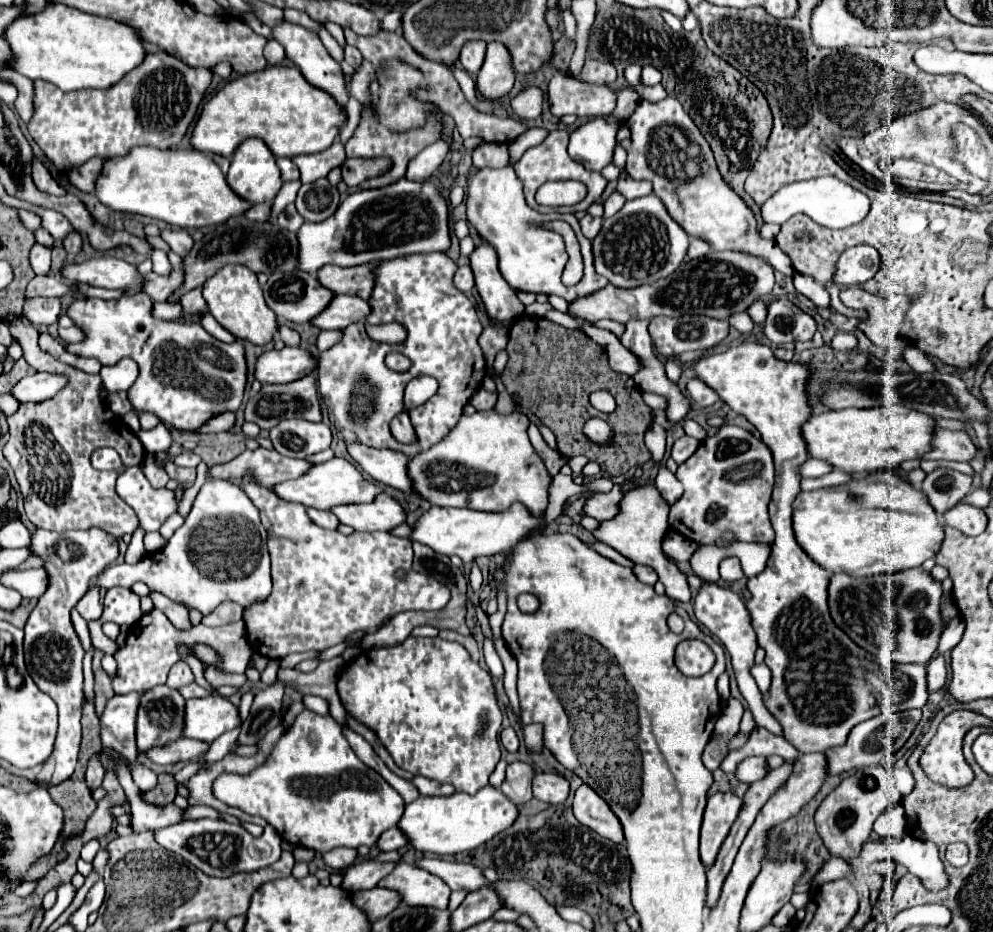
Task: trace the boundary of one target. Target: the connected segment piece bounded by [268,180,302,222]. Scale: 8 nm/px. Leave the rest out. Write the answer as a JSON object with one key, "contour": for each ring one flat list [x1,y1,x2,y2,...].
{"contour":[[294,180,294,182,284,182,284,186,280,188,280,192,278,192,278,196,274,198,274,204,272,204,272,214,270,214,270,218,268,218,268,222,274,222,276,220,276,216,288,206,288,204,292,204,294,200,296,200,296,192,298,192,298,188,302,186,302,182,300,180]]}

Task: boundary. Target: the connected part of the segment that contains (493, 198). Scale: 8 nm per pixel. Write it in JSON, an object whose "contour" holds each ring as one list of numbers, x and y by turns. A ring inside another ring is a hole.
{"contour":[[472,168,470,176,468,176,468,194,466,194,466,210,468,210,468,222,476,228,476,232,496,250,498,254,498,266,500,266,500,272,502,276,506,278,506,282,518,292,518,290,524,290,524,292,534,292,534,294,556,294,556,296,562,296,564,300,574,300,574,298,580,298,580,296,586,296,586,294,592,294,600,288,604,288,608,284,606,278,598,276,596,270,594,270,594,264,592,264,592,242,588,238,584,238,584,234,580,232,580,228,576,230,576,226,572,224,572,220,566,220,566,218,560,218,560,216,544,216,536,210,532,210,526,200,524,200,524,194,522,194,522,184,520,180,516,178,514,174,514,168],[546,220,566,220,572,230,576,232,576,238,580,242,580,252,582,252,582,258,584,258,584,276,582,280,576,284,576,286,562,286,560,282,560,274,564,270,564,264,568,260,568,254,566,254,566,246,564,246,564,240,558,232,548,232,548,230,540,230,540,228,534,228,532,224,536,222,546,222]]}

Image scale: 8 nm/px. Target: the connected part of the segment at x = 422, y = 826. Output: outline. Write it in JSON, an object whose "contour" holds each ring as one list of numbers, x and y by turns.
{"contour":[[484,786,474,796,452,794,448,798,420,796,406,804,398,828,408,838,408,844,420,852,432,852,436,856,452,856,458,852,474,850,480,844,492,840,498,832,506,830,518,816,516,806,496,788]]}

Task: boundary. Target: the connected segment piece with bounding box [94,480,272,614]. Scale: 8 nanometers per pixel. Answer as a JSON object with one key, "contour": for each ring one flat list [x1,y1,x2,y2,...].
{"contour":[[208,480,200,488,200,492,192,504,192,510,186,516,186,522,174,532,174,536,168,540,168,546,164,550,146,554,134,566,112,564,102,572,102,576,94,578,94,584,102,586,106,590,114,588,114,586,130,588,134,582,144,582,144,584,148,584,150,590,158,590,178,604,198,608,202,614,212,612,222,600,232,600,232,602,238,602,240,606,248,608,256,600,268,598,270,588,272,588,270,558,266,552,266,530,260,524,258,508,254,508,254,504,250,504,250,498,238,484,228,482,228,480]]}

